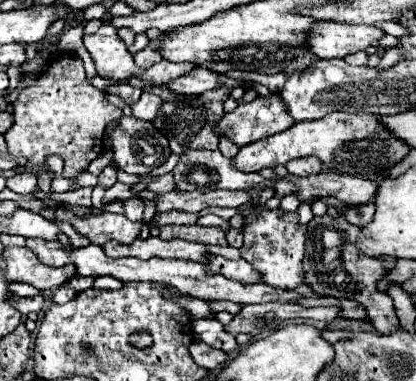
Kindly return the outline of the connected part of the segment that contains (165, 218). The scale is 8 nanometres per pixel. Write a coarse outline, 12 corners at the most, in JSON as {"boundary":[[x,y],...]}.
{"boundary":[[167,211],[153,221],[163,225],[193,225],[197,213]]}

